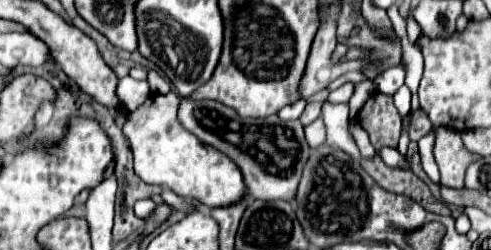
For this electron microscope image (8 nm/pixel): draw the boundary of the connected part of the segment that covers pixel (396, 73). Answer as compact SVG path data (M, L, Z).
M400 62L398 66L392 66L382 74L378 74L374 78L374 86L384 94L394 94L404 84L404 78L406 78L406 66Z

